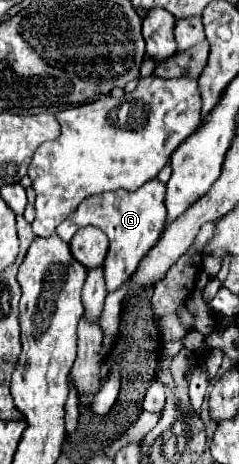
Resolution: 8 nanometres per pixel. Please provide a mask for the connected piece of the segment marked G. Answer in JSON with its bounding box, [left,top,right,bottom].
[56,179,166,293]

